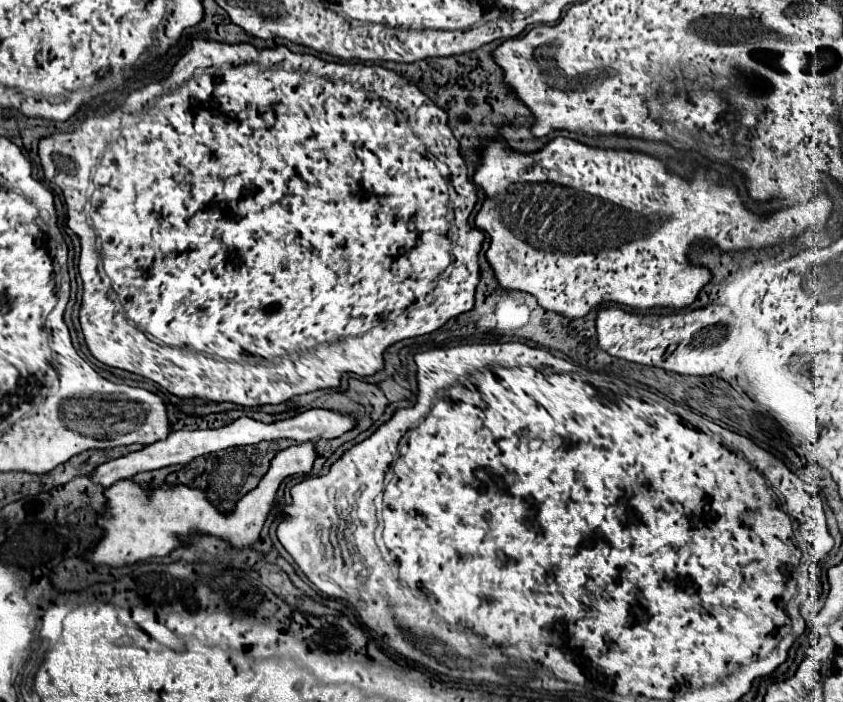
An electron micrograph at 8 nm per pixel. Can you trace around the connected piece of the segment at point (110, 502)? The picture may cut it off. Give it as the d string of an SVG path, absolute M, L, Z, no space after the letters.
M309 441L305 445L295 445L285 451L279 451L271 461L271 467L261 479L259 487L249 491L237 503L235 513L231 515L221 515L209 501L205 501L205 495L199 489L177 485L167 489L155 489L153 493L147 495L145 489L135 481L129 479L117 481L105 491L107 511L97 515L97 523L105 529L105 537L97 543L95 553L87 555L87 559L93 561L95 565L109 565L109 567L133 565L149 557L163 557L171 553L175 547L181 545L179 535L189 537L195 533L221 537L239 549L253 545L259 539L263 523L273 507L279 483L289 475L305 475L311 471L311 465L317 457L313 447L315 443Z

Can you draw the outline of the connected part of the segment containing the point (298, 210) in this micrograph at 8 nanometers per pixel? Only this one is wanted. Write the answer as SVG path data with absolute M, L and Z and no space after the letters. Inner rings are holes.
M195 39L193 47L175 63L169 79L149 83L133 91L121 107L107 115L89 115L71 133L56 132L49 137L41 137L39 157L45 177L61 187L67 205L65 223L81 241L77 269L83 279L83 301L79 309L79 321L91 355L107 367L151 379L181 399L235 403L239 407L263 407L279 405L297 395L319 389L337 389L341 385L343 373L371 377L381 371L385 367L383 355L393 343L407 337L433 333L441 329L451 317L473 309L475 287L479 283L479 251L483 233L473 229L467 219L477 203L477 185L469 181L467 163L461 157L459 141L447 125L447 113L439 109L411 81L381 65L323 61L309 53L291 53L285 45L257 49L249 43L229 45L209 39ZM435 161L445 161L453 173L453 195L449 195L449 181L441 175ZM413 303L421 303L421 307L409 309L409 315L393 315L403 307L411 307ZM259 357L267 359L267 365L255 363Z

